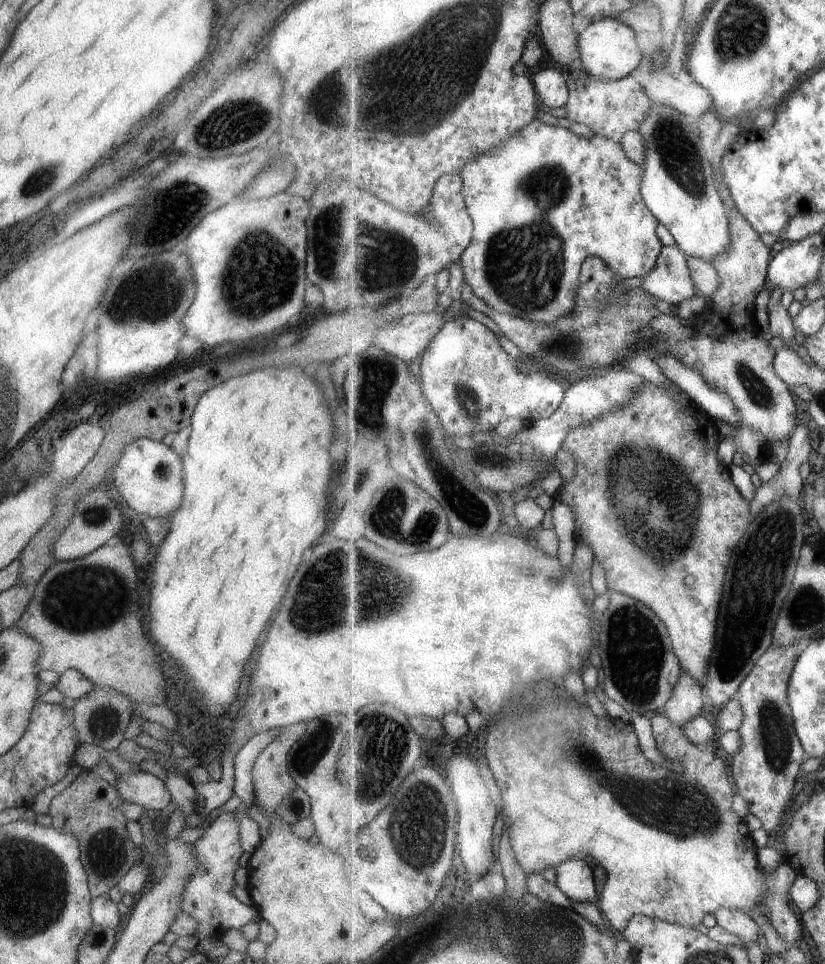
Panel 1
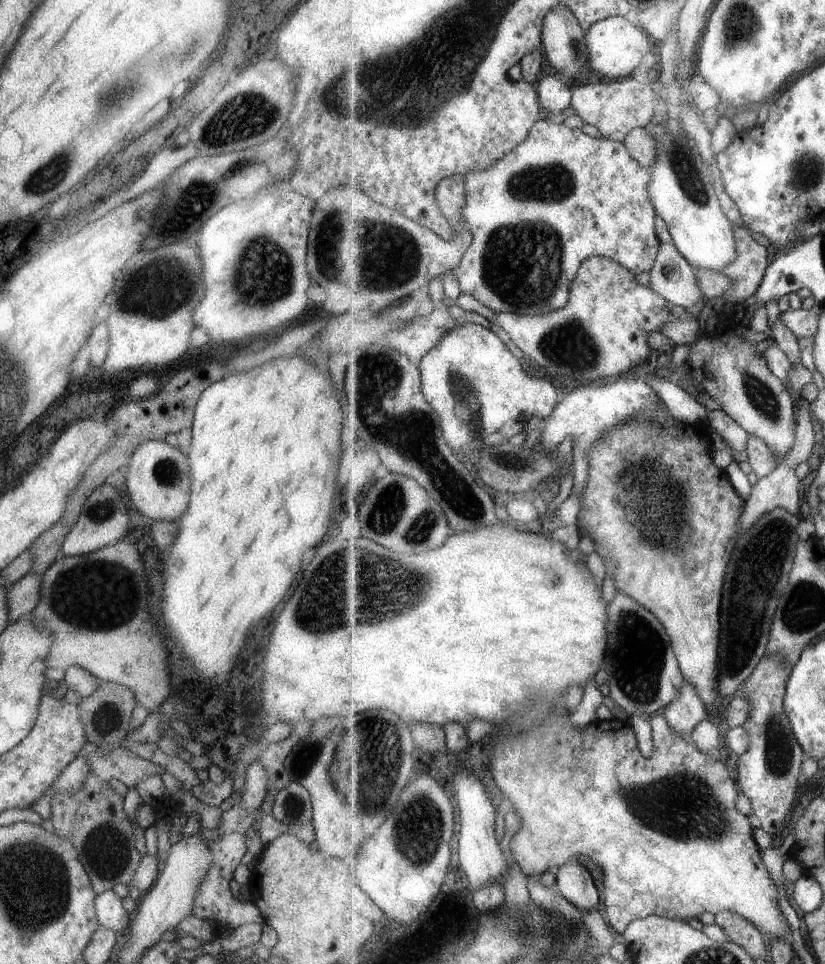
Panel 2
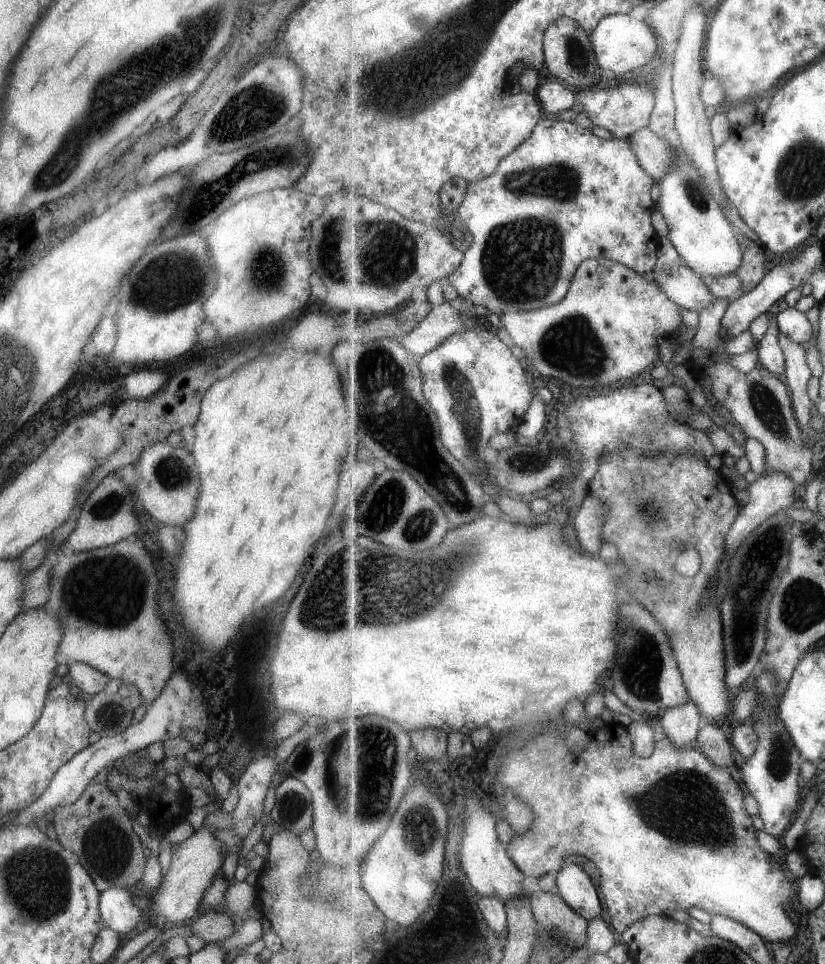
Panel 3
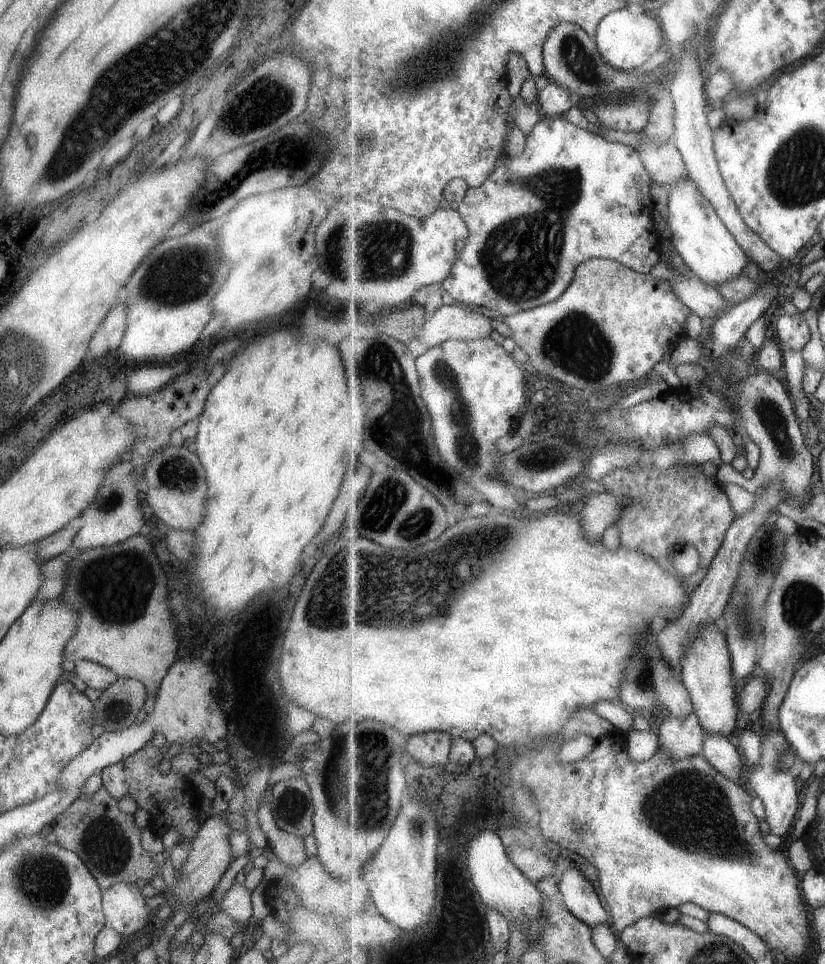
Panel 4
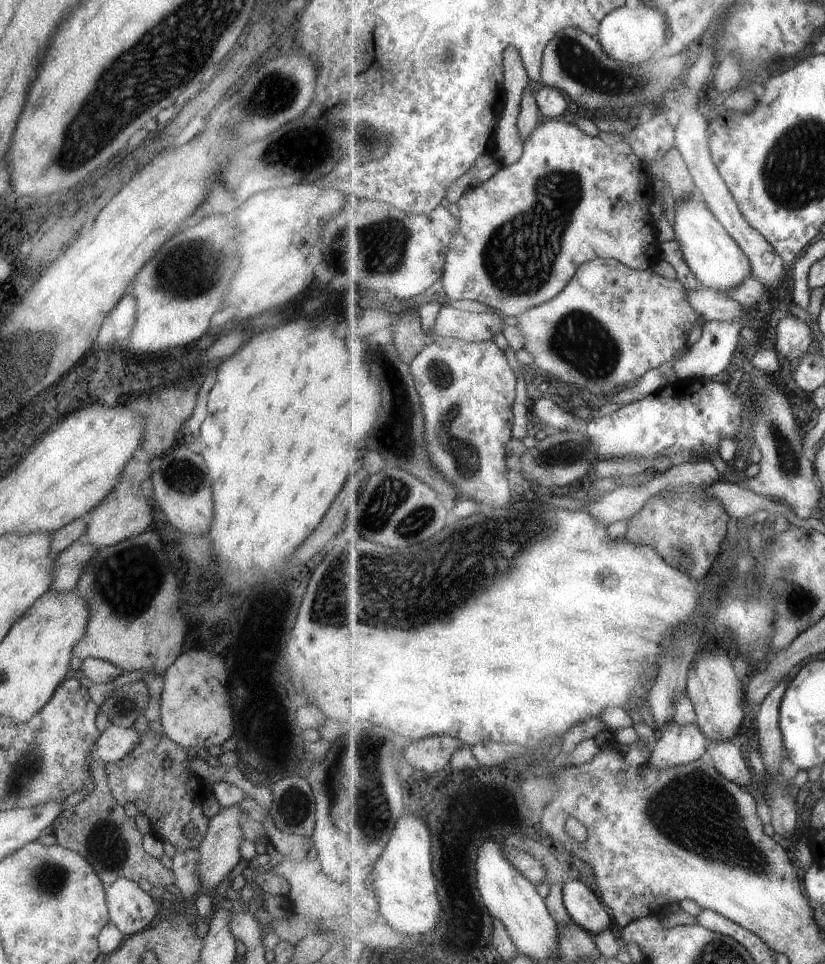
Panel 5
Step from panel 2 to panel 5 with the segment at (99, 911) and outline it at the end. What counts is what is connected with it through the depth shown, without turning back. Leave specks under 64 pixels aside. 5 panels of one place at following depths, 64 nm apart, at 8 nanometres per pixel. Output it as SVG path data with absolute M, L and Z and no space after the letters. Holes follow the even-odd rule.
M125 877L116 878L109 886L105 887L104 893L108 920L117 927L123 936L131 936L147 928L147 924L155 918L155 915L159 914L159 909L162 906L150 892L144 891L137 881Z

